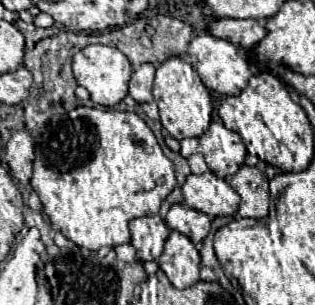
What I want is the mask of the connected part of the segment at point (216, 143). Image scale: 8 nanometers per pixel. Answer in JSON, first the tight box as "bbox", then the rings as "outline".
{"bbox":[181,122,247,178],"outline":[[[211,122],[203,136],[181,140],[181,154],[201,154],[209,170],[219,178],[229,178],[245,162],[247,150],[241,136],[227,130],[221,122]]]}

